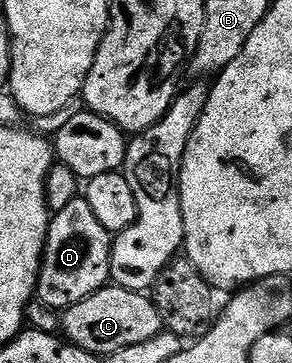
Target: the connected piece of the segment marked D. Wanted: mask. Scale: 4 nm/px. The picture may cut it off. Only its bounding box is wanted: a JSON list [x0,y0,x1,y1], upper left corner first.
[36,197,113,309]

